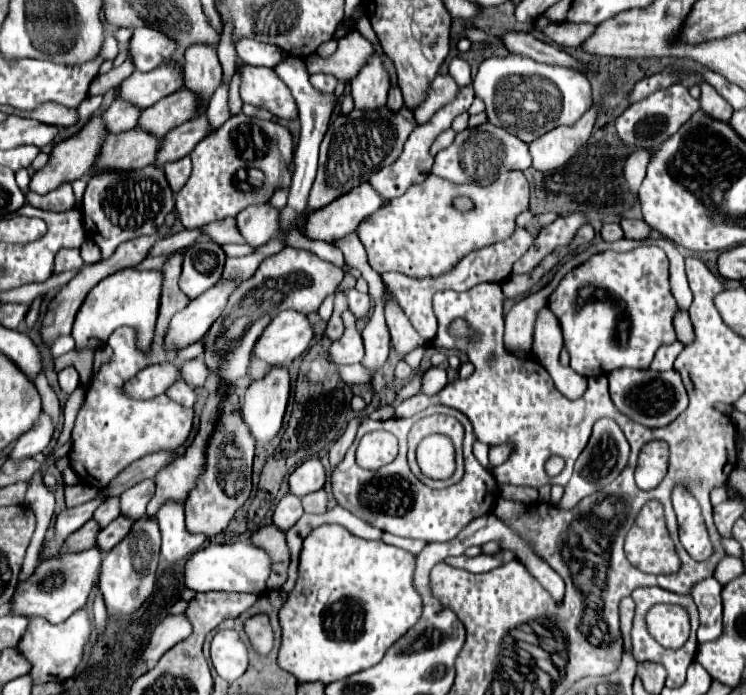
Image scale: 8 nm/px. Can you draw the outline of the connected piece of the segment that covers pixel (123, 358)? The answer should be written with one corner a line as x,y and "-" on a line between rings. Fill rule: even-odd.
178,253
174,257
170,257
170,261
166,261
162,267
164,287
162,287
156,335
154,335
150,355
138,353
138,349
134,347
132,329
128,329
128,327
116,329
108,339
108,345
112,347
114,353
112,353
110,361
106,361
100,367
100,371
92,377
92,383
86,391
84,405
76,417
76,425
72,431
74,443
68,453
70,467
74,469
80,483
84,483
84,485
94,485
94,487
104,489
130,463
142,459
148,453
160,451
160,449
176,449
190,435
192,415
194,415
192,409
180,407
176,401
172,401
166,395
158,395
154,399
142,401
142,399
130,399
124,393
124,383
130,381
138,371
142,371
148,365
174,361
178,355
178,349
168,349
164,339
166,339
166,331
168,331
168,325
170,325
170,319
174,317
174,313
182,311
190,303
190,299
178,287
180,269
182,269
182,257

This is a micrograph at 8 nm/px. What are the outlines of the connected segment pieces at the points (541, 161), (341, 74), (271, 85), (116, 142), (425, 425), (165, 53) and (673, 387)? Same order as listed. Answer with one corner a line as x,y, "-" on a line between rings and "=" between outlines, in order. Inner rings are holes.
592,105
574,125
556,127
550,133
532,141
532,167
538,171
552,171
564,165
578,151
578,147
588,141
598,115
598,107
600,105
=
354,29
338,41
338,51
332,57
322,59
318,55
312,55
306,59
306,65
310,75
328,73
334,75
338,83
350,83
372,53
374,45
358,29
=
242,65
242,91
244,103
268,109
278,119
296,119
298,107
286,83
270,67
=
134,127
124,133
110,133
104,139
98,167
146,167
156,163
162,139
146,131
144,127
=
430,415
430,417
424,417
420,419
418,423
414,423
410,435
408,435
408,465
412,469
412,473
422,481
426,483
428,487
434,487
434,489
444,489
444,487
450,487
454,483
458,483
464,475
464,463
462,463
462,437
464,437
464,427
454,419
454,417
448,417
448,415
-
428,435
446,435
450,437
450,441
454,443
454,451
456,451
456,471
452,477
444,479
442,481
434,481
430,477
426,477
420,467
418,467
418,461
416,461
416,447
418,443
428,437
=
138,27
134,29
128,51
138,71
152,71
154,67
166,63
166,59
172,59
176,51
176,41
162,31
=
618,369
608,375
610,397
618,411
622,411
632,421
638,421
644,427
666,427
688,407
688,395
682,385
682,379
676,371
638,371
638,369

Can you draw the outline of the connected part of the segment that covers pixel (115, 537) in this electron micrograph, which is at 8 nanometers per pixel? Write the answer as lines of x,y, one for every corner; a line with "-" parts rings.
120,515
118,519
114,519
108,527
104,527
98,535
98,547
102,547
102,551
110,551
114,545
118,545
130,531
132,531
134,519

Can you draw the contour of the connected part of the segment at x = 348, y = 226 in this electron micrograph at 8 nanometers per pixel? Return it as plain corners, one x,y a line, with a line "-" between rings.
362,183
354,191
342,195
342,199
330,203
330,207
322,207
322,211
308,215
304,235
330,243
356,231
358,223
382,205
384,199
374,191
374,187
370,183

